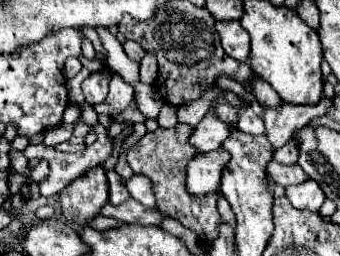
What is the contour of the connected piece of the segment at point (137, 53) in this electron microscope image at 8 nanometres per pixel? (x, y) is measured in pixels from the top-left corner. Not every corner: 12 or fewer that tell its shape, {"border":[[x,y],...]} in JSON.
{"border":[[126,41],[126,55],[134,61],[144,57],[142,49],[136,41]]}

